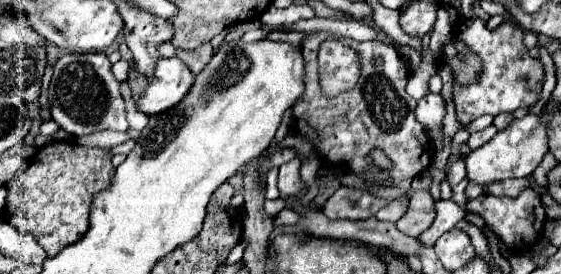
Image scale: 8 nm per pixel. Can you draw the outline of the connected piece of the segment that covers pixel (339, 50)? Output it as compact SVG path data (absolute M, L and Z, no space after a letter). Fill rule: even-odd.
M324 41L320 45L320 87L326 97L336 97L356 85L360 79L360 57L354 49L340 41Z

